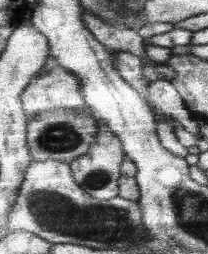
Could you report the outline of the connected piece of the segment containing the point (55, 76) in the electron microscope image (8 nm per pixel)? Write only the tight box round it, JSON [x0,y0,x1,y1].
[23,65,87,122]

